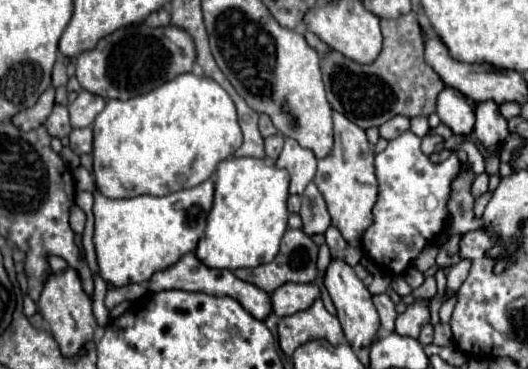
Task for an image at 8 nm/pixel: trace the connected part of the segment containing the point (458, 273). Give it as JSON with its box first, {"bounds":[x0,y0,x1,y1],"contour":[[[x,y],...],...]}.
{"bounds":[444,260,470,300],"contour":[[[460,260],[458,264],[452,266],[450,274],[448,274],[448,284],[446,284],[446,294],[444,294],[444,300],[450,300],[452,296],[456,296],[460,284],[466,280],[466,274],[468,274],[468,268],[470,268],[470,262],[468,260]]]}

